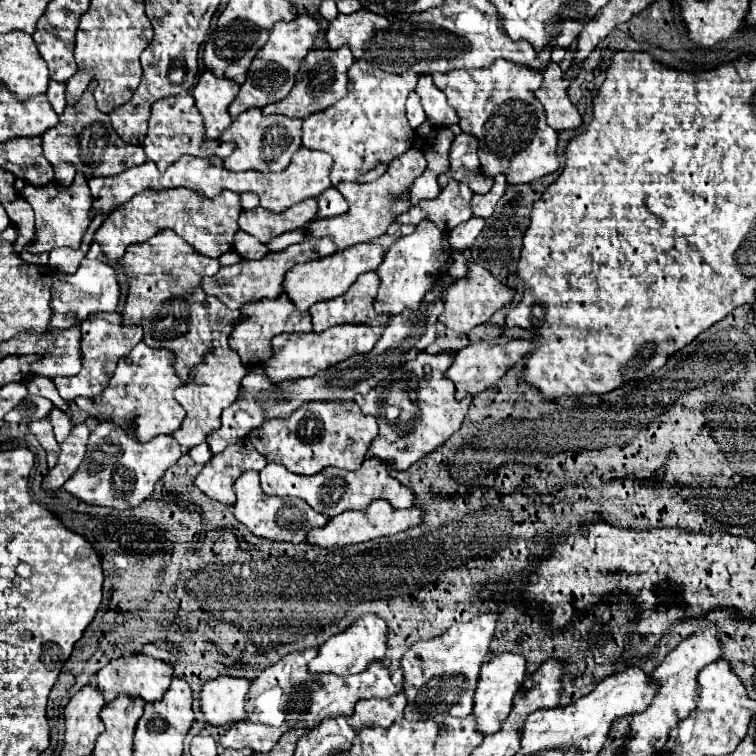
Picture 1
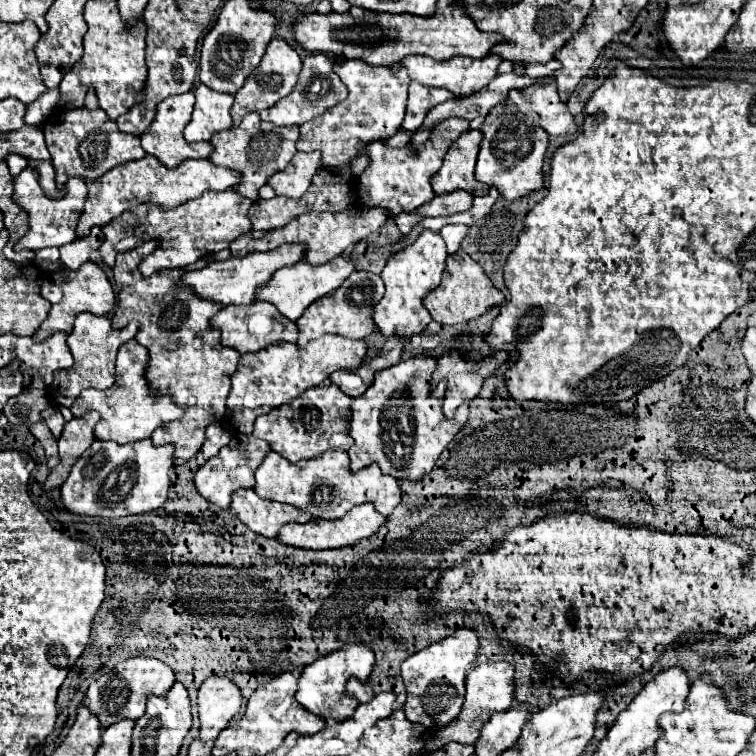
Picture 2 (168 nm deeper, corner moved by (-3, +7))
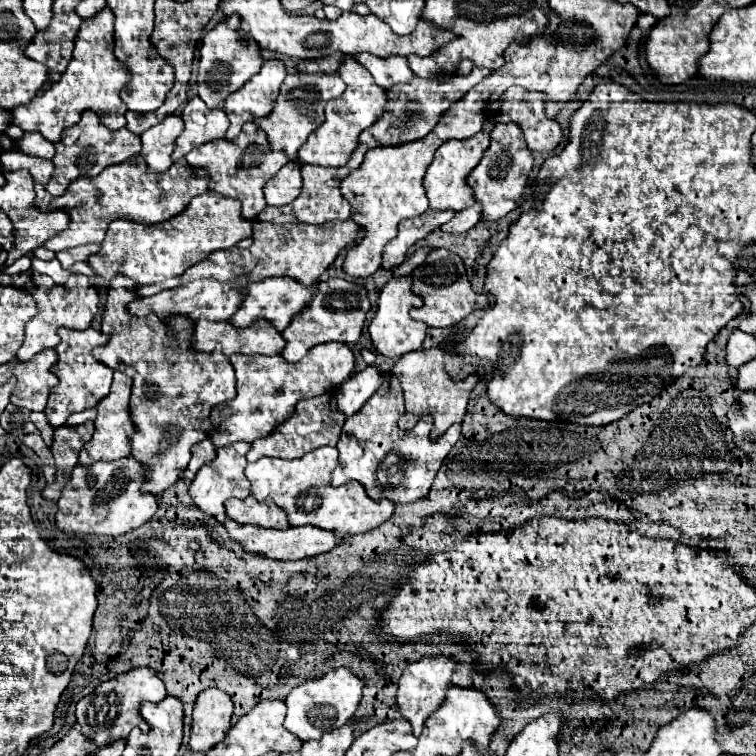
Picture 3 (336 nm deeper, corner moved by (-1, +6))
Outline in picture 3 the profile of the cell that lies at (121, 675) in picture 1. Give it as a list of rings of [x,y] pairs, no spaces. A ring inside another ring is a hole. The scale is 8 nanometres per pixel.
[[[134,668],[114,680],[100,684],[94,694],[82,698],[76,704],[76,724],[80,726],[82,734],[86,734],[98,748],[102,748],[110,742],[124,740],[132,728],[150,730],[146,720],[140,716],[140,706],[142,702],[162,702],[162,698],[166,698],[166,688],[158,674],[154,674],[150,668]]]

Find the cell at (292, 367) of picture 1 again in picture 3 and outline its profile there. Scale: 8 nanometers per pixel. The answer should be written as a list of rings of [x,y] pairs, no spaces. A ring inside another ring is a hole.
[[[326,342],[314,346],[300,362],[288,364],[282,356],[242,356],[232,354],[230,364],[236,372],[236,398],[226,404],[214,406],[210,414],[210,434],[214,448],[228,446],[232,442],[244,440],[254,442],[256,438],[264,438],[274,432],[286,418],[294,414],[294,408],[304,398],[322,396],[326,392],[336,392],[346,378],[350,378],[354,370],[354,354],[346,344]]]

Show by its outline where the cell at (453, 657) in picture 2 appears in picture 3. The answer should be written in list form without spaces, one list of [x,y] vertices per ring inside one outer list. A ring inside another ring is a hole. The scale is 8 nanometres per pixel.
[[[438,656],[438,658],[422,658],[420,662],[408,664],[400,682],[398,682],[398,696],[396,696],[396,706],[402,714],[402,718],[406,718],[412,728],[414,734],[418,736],[422,732],[424,720],[442,704],[448,688],[450,688],[450,676],[456,670],[456,662],[452,658],[446,656]]]

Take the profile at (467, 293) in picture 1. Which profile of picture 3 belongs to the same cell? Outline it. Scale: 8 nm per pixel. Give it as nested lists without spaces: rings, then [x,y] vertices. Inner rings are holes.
[[[432,250],[428,252],[424,264],[414,268],[412,272],[412,290],[424,300],[422,308],[416,308],[410,312],[414,320],[420,320],[434,328],[448,328],[460,320],[464,320],[470,312],[488,308],[488,298],[482,294],[476,294],[466,278],[466,270],[462,264],[462,258],[458,254],[452,254],[450,250]]]

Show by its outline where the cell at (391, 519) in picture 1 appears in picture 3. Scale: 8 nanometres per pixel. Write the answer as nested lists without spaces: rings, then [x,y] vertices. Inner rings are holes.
[[[226,518],[222,522],[230,534],[230,540],[238,542],[246,552],[250,554],[262,554],[272,560],[302,560],[302,558],[312,558],[318,554],[324,554],[332,550],[340,540],[334,532],[328,530],[318,530],[316,526],[290,526],[286,530],[268,530],[260,526],[242,526],[234,522],[232,518]]]

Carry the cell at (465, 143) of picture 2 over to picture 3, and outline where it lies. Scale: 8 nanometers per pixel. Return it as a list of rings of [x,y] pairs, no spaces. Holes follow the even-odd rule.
[[[482,130],[468,140],[450,140],[436,150],[434,162],[428,166],[426,176],[424,176],[424,190],[430,200],[432,210],[460,212],[474,204],[472,192],[466,186],[466,176],[474,170],[474,166],[478,166],[478,162],[482,160],[482,154],[488,150],[488,146],[490,146],[490,132]]]

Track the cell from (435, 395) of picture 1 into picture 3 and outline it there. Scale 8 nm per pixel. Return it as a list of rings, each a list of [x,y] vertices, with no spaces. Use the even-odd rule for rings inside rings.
[[[386,374],[384,384],[378,388],[378,392],[366,400],[362,410],[358,410],[348,422],[342,426],[342,436],[338,442],[338,466],[332,472],[332,486],[342,486],[350,480],[358,480],[366,494],[374,500],[388,498],[394,504],[410,504],[414,500],[424,498],[432,482],[448,456],[448,452],[454,448],[454,444],[460,438],[460,424],[454,424],[446,430],[444,436],[440,436],[436,442],[430,440],[430,428],[432,428],[432,416],[422,416],[414,430],[402,432],[396,426],[398,416],[404,414],[404,398],[400,390],[400,382],[396,376]],[[388,454],[396,454],[404,466],[386,466],[384,458]]]

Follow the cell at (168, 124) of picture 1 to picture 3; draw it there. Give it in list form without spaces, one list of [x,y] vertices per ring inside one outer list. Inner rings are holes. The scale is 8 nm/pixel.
[[[168,116],[162,124],[152,126],[146,130],[142,138],[142,158],[148,164],[148,170],[154,172],[166,172],[172,166],[172,152],[174,152],[174,142],[180,136],[184,128],[184,122],[180,116]]]

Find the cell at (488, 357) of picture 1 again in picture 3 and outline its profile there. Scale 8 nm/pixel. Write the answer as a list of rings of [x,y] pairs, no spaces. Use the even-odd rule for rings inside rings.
[[[420,348],[416,352],[404,354],[394,368],[390,370],[396,378],[400,378],[400,386],[402,386],[402,394],[404,394],[404,402],[406,402],[406,412],[404,416],[400,416],[398,420],[398,428],[400,430],[412,430],[414,424],[418,422],[420,416],[430,414],[434,418],[434,426],[432,426],[432,434],[430,438],[436,440],[440,438],[452,424],[462,422],[464,414],[466,414],[466,404],[468,404],[468,396],[474,388],[474,384],[478,382],[478,376],[468,376],[466,380],[454,382],[446,370],[444,370],[444,354],[440,348]]]

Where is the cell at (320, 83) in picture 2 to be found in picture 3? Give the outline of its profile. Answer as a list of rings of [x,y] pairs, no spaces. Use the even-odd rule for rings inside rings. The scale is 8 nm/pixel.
[[[288,74],[280,86],[278,100],[266,118],[258,118],[256,124],[266,132],[270,148],[286,152],[288,160],[298,160],[298,148],[306,142],[308,134],[322,124],[324,104],[338,98],[344,92],[344,82],[340,76],[300,76]]]

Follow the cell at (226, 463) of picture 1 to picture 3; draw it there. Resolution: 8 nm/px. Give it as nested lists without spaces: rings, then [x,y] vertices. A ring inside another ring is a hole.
[[[234,442],[230,446],[224,446],[218,450],[216,458],[210,464],[204,464],[196,478],[190,484],[190,496],[194,500],[194,504],[208,516],[222,516],[224,514],[224,502],[228,498],[246,498],[250,496],[250,482],[244,476],[244,468],[246,468],[246,452],[250,450],[250,444],[246,442]]]

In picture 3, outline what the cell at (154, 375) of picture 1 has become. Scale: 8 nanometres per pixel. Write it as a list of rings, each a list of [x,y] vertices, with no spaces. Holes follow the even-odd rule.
[[[114,372],[114,382],[112,382],[112,390],[110,394],[98,402],[96,410],[98,410],[98,418],[96,418],[96,432],[92,436],[92,440],[82,448],[80,452],[80,466],[88,466],[92,462],[104,460],[104,462],[112,462],[118,458],[126,458],[130,454],[130,444],[128,438],[134,432],[134,424],[130,420],[130,388],[132,388],[132,380],[124,374],[124,372]]]

